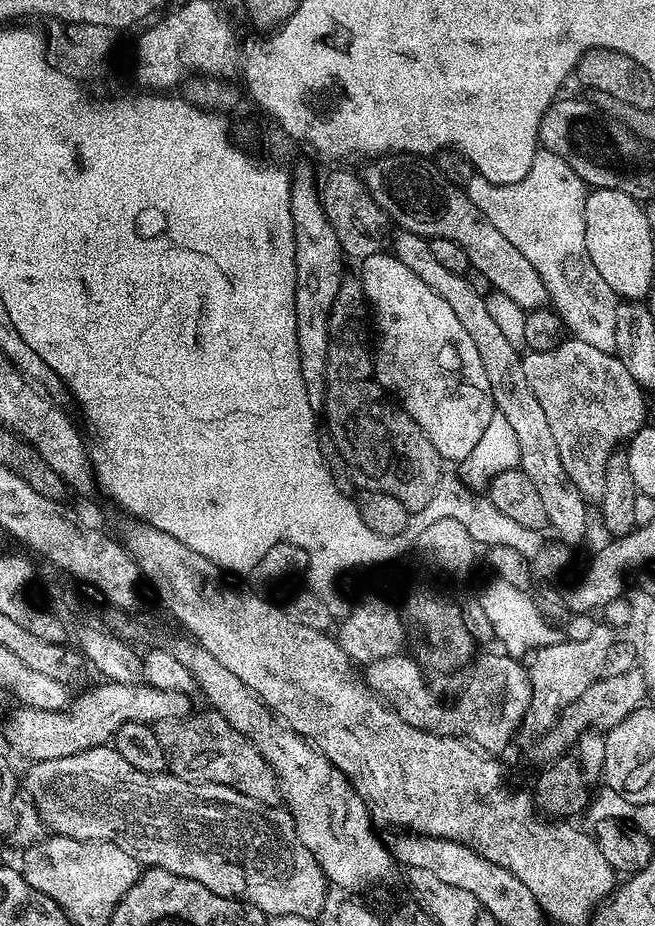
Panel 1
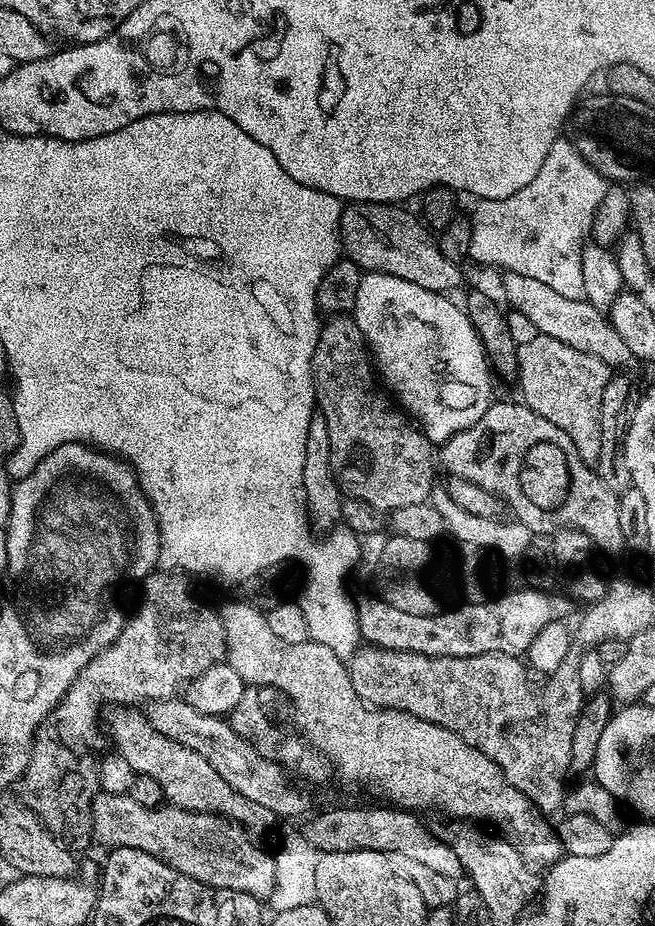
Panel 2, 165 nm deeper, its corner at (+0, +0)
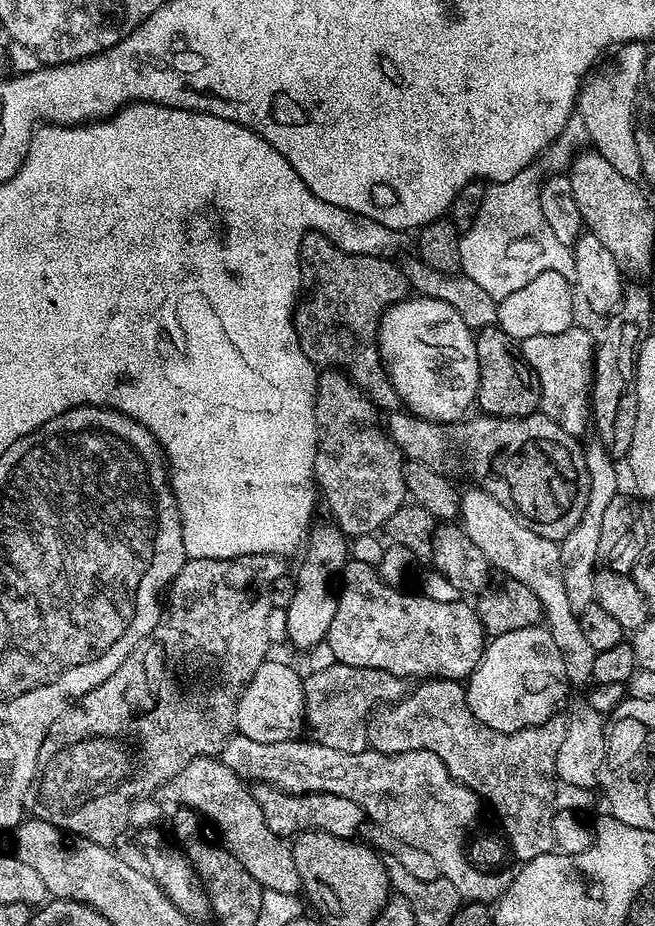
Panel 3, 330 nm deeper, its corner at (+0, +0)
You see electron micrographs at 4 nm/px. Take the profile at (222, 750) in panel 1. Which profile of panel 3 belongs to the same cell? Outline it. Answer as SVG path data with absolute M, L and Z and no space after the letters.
M334 664L328 670L309 671L303 677L305 704L304 718L314 735L315 743L342 750L342 754L362 754L369 751L368 722L381 706L396 703L406 694L405 677L386 670L359 668Z

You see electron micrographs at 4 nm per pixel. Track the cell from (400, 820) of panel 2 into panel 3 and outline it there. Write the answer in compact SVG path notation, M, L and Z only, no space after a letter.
M257 783L252 788L258 806L262 806L262 816L266 818L266 826L275 836L295 838L302 832L325 832L335 836L355 837L366 823L364 812L358 802L350 802L350 798L338 798L338 794L325 792L283 792L273 784Z

